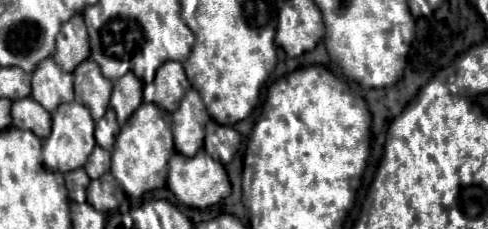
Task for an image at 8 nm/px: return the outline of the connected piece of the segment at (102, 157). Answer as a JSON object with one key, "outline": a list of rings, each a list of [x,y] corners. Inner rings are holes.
{"outline":[[[97,146],[91,152],[91,156],[89,156],[87,164],[85,164],[85,172],[89,174],[89,178],[95,180],[95,178],[99,178],[101,174],[105,174],[109,170],[109,164],[111,164],[111,152],[103,150],[101,146]]]}

